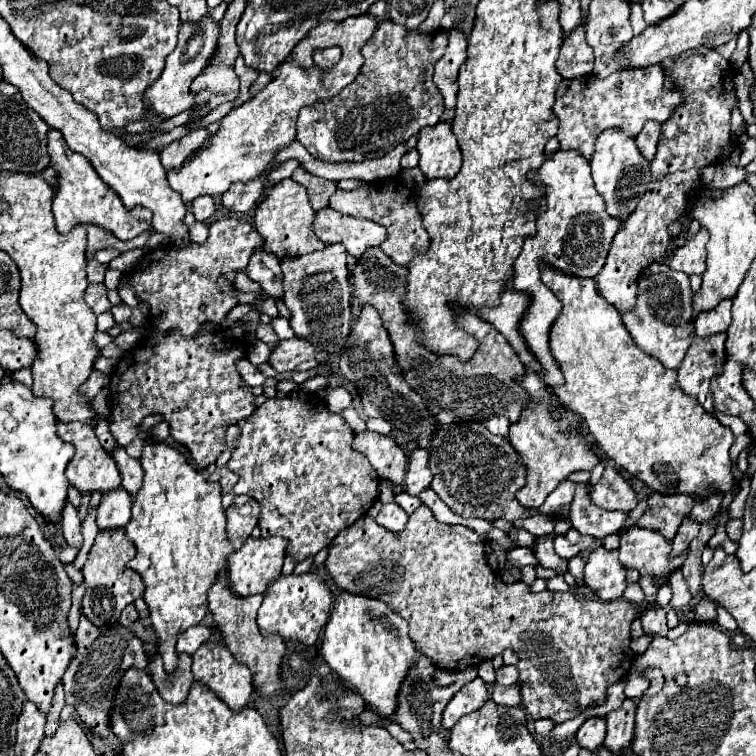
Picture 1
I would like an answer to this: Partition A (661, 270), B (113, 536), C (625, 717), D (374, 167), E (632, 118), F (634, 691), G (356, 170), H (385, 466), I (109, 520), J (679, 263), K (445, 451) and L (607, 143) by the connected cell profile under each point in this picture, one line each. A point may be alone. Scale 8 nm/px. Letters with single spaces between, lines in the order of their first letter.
A
B
C
D G
E
F
H
I
J
K
L

